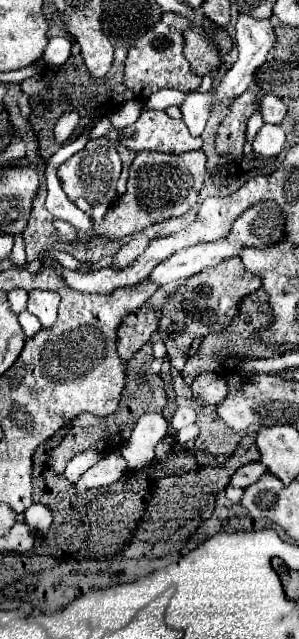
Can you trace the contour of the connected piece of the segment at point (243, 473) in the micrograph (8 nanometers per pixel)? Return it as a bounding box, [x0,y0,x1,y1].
[231,462,267,488]

